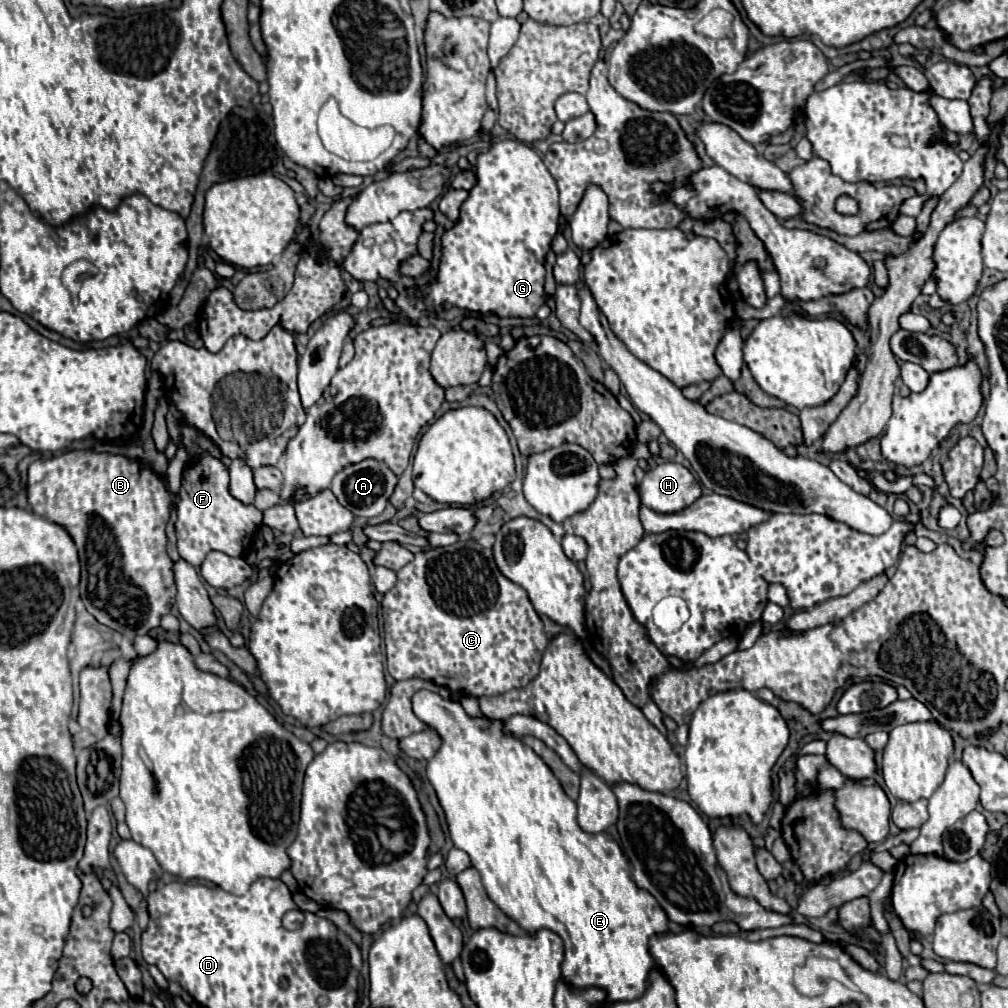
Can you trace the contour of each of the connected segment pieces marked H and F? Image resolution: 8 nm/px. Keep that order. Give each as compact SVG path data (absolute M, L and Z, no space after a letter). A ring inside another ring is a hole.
M660 462L650 468L640 484L640 500L658 514L680 512L700 498L700 484L678 462Z
M202 452L200 460L188 466L198 466L198 476L190 476L190 468L182 472L182 486L176 502L176 538L180 556L192 566L200 566L208 552L218 550L228 556L242 556L248 548L256 528L262 524L262 512L254 504L242 504L230 496L226 466L208 452Z

